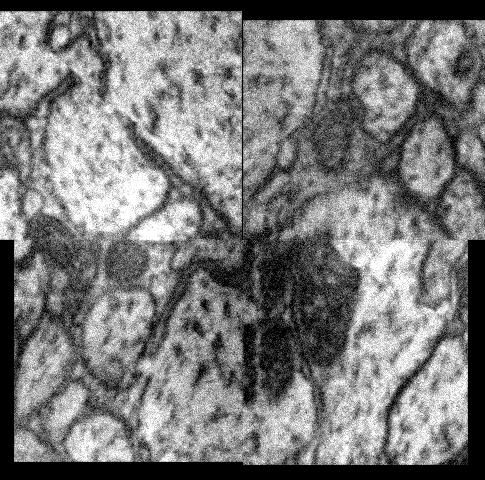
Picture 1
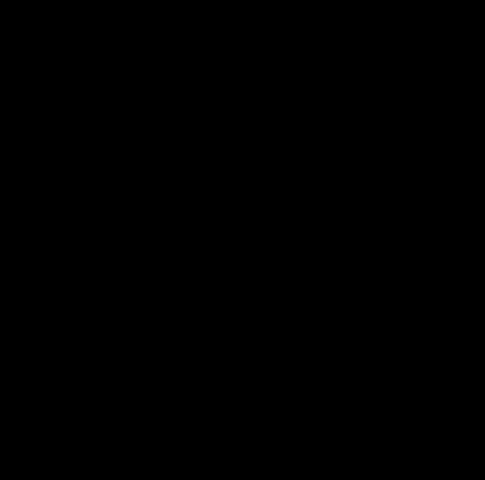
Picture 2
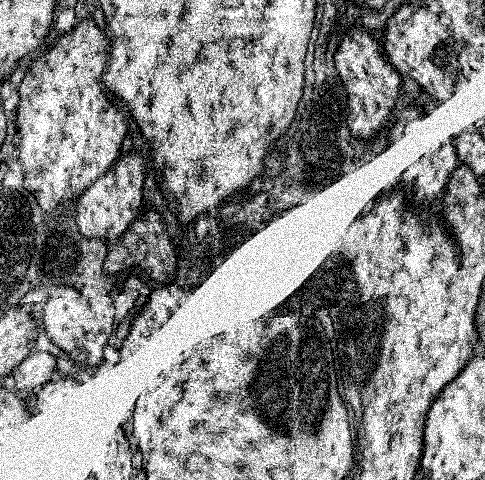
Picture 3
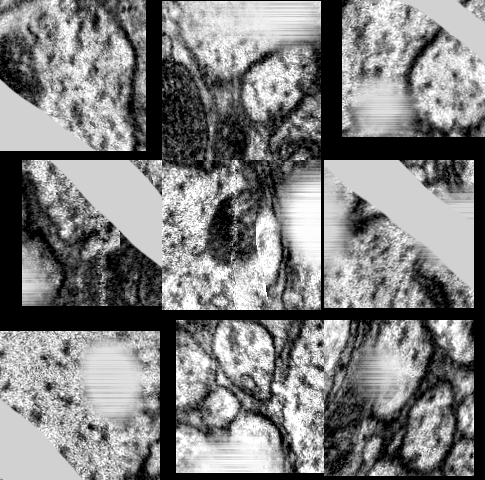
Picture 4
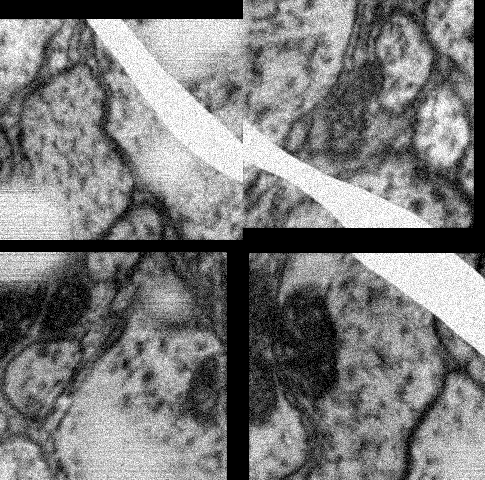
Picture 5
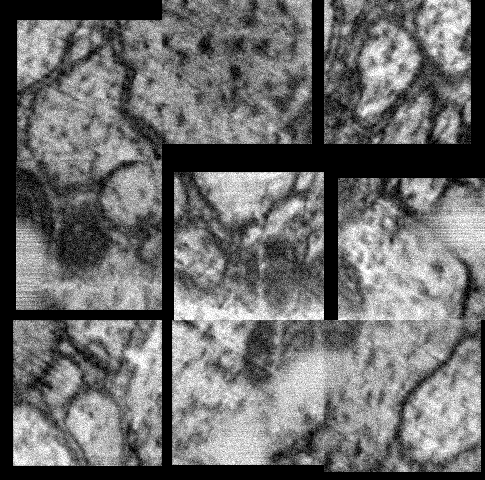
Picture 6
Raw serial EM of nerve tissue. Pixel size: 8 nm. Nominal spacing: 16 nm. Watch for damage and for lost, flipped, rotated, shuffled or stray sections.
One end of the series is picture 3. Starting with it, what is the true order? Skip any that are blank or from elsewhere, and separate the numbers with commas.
3, 5, 1, 6, 4

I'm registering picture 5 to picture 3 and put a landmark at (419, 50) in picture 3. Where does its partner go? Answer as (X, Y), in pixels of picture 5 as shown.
(457, 29)

